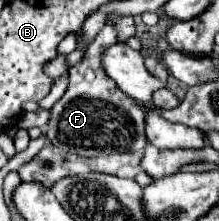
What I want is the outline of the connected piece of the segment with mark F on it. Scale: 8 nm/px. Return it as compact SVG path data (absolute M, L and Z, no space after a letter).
M105 24L105 28L95 36L95 40L89 44L85 56L81 62L77 62L75 66L71 66L69 70L69 86L65 90L65 94L61 96L61 100L51 108L51 120L47 124L47 136L51 140L53 146L57 146L61 152L67 154L83 154L87 150L117 150L117 152L139 152L145 148L145 112L147 108L143 108L141 102L131 100L129 96L125 96L119 86L115 84L115 80L111 80L105 70L103 70L103 52L105 48L115 44L115 32L111 32L111 24Z

